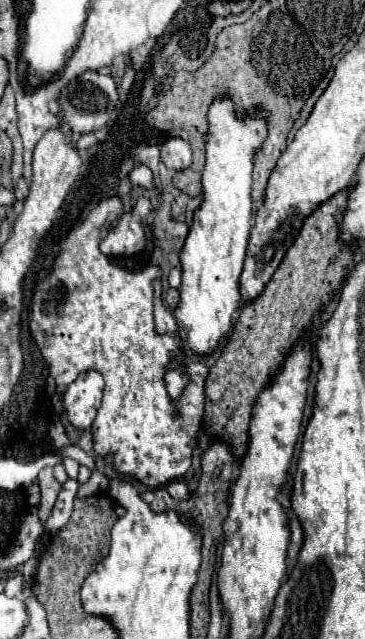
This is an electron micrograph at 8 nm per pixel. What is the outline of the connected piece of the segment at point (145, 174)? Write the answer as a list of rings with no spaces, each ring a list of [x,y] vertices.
[[[144,164],[136,166],[136,168],[130,172],[130,182],[136,184],[136,186],[142,186],[142,188],[148,188],[148,190],[154,188],[154,176],[152,176],[150,168],[144,166]]]

